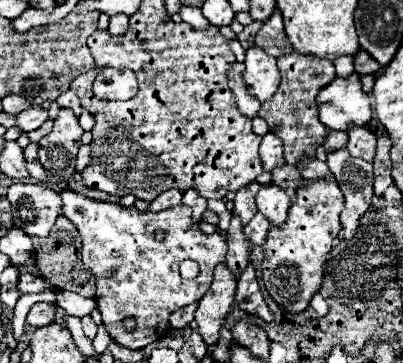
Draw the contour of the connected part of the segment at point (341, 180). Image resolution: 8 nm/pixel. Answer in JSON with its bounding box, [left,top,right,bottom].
[326,150,374,238]

